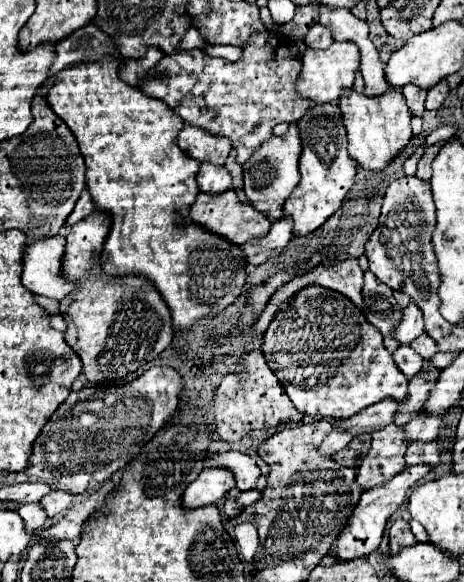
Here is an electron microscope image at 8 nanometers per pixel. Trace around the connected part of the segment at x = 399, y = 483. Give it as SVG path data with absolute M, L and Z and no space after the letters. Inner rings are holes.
M410 466L410 468L404 468L404 472L396 474L388 484L362 492L360 502L356 504L356 508L354 508L354 512L352 512L346 528L344 528L344 532L340 532L340 538L336 538L332 542L332 548L330 548L328 554L334 556L334 558L338 558L338 560L342 560L342 562L348 562L348 560L354 560L354 558L364 558L370 552L378 550L388 518L402 506L408 490L420 478L424 478L426 474L428 474L428 466Z

